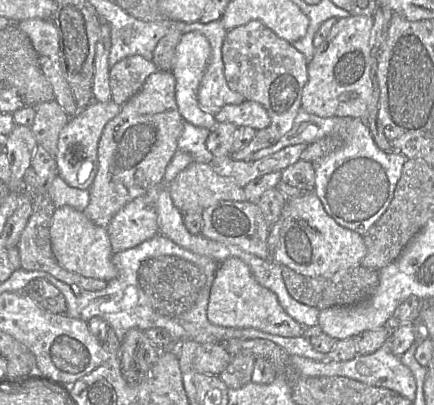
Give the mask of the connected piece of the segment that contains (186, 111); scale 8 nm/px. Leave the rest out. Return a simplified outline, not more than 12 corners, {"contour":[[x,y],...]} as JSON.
{"contour":[[181,36],[171,72],[182,118],[212,130],[214,115],[198,102],[210,60],[207,38]]}

